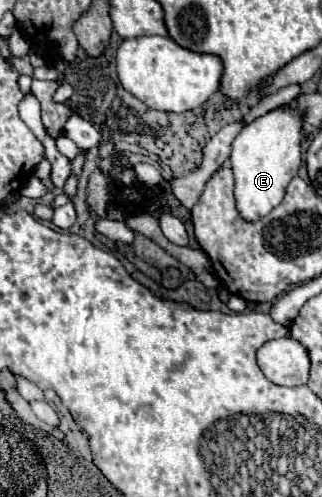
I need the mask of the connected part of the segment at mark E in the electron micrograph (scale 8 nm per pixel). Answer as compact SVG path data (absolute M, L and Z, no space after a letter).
M278 106L268 114L256 118L246 124L246 128L236 136L232 144L232 172L234 172L234 198L236 210L242 220L256 222L268 216L286 194L286 186L298 174L302 152L302 120L298 120L298 112Z

